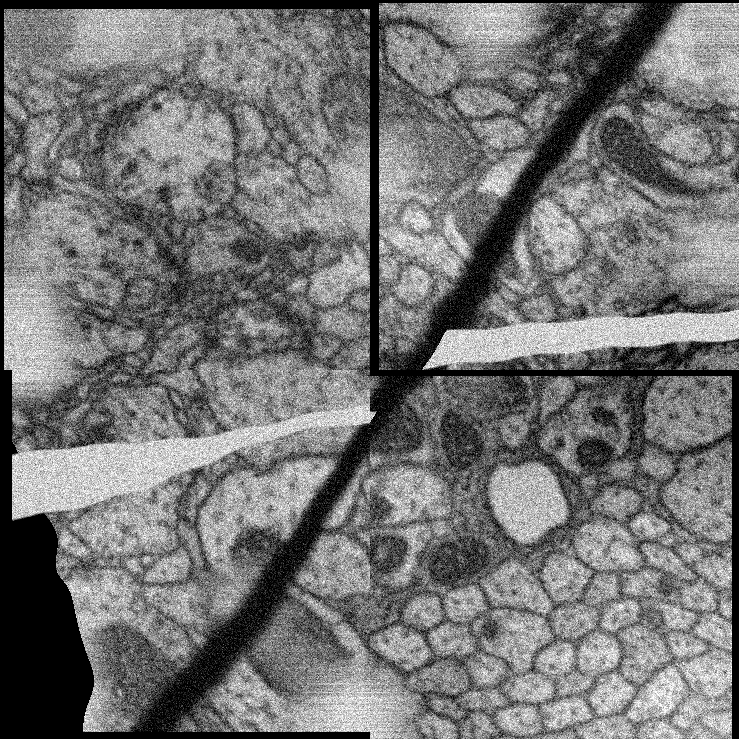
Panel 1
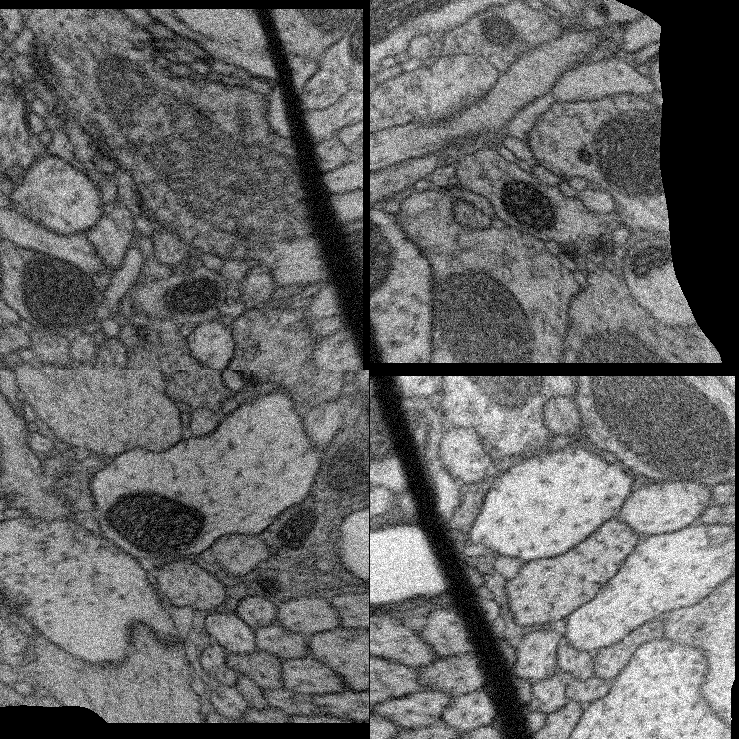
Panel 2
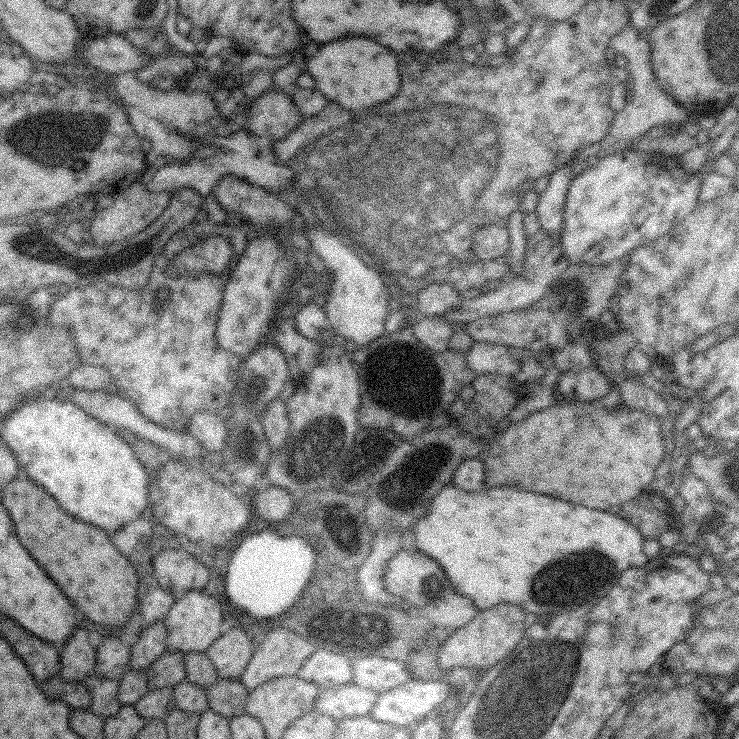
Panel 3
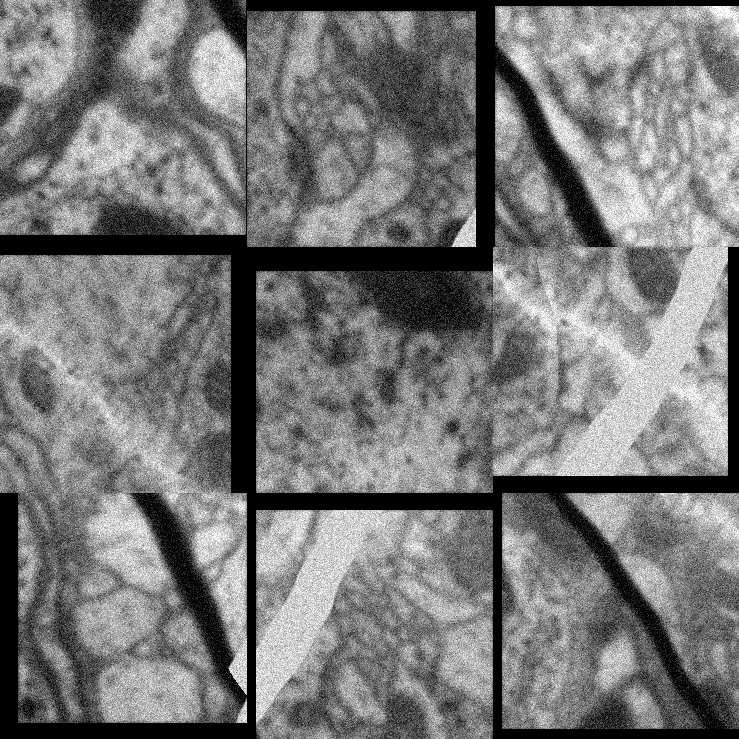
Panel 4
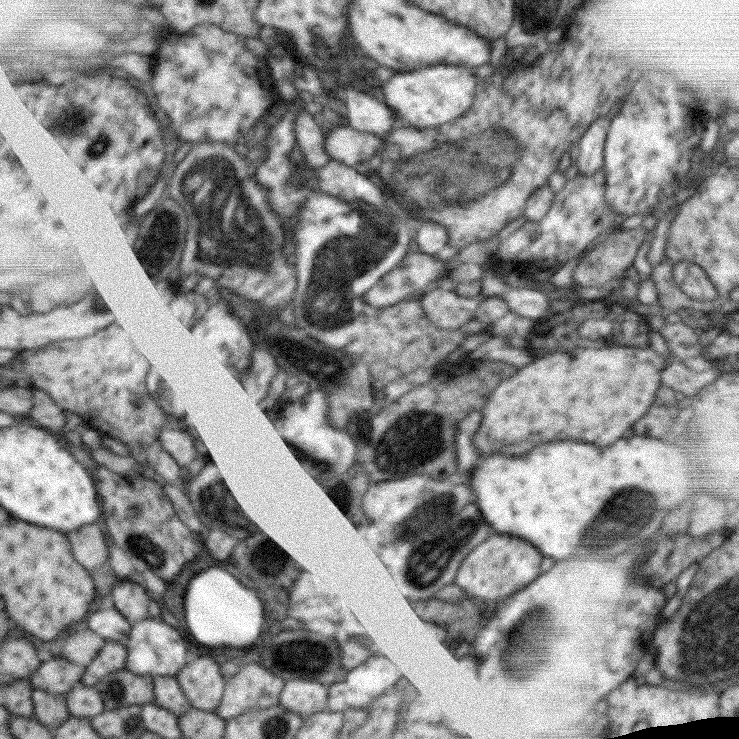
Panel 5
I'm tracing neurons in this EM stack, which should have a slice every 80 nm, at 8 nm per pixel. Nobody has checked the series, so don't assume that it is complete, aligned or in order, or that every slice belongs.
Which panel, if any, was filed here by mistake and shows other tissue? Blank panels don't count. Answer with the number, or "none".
4

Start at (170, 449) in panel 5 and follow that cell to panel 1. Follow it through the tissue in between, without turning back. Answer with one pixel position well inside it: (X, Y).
(542, 311)

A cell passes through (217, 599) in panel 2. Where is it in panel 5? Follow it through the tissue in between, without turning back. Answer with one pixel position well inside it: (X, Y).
(497, 567)

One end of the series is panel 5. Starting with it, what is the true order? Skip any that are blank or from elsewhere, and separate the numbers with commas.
5, 1, 3, 2

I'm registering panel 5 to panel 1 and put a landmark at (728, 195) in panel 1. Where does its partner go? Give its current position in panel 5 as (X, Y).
(13, 333)

